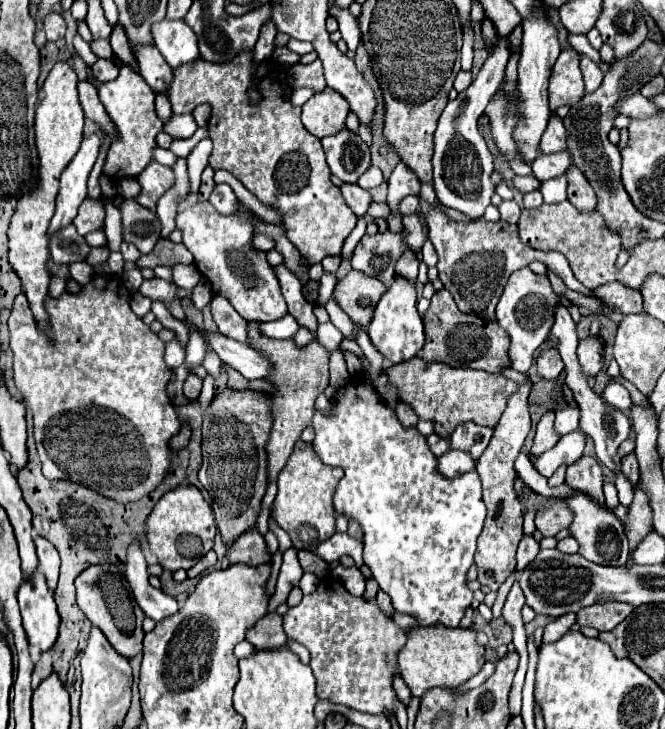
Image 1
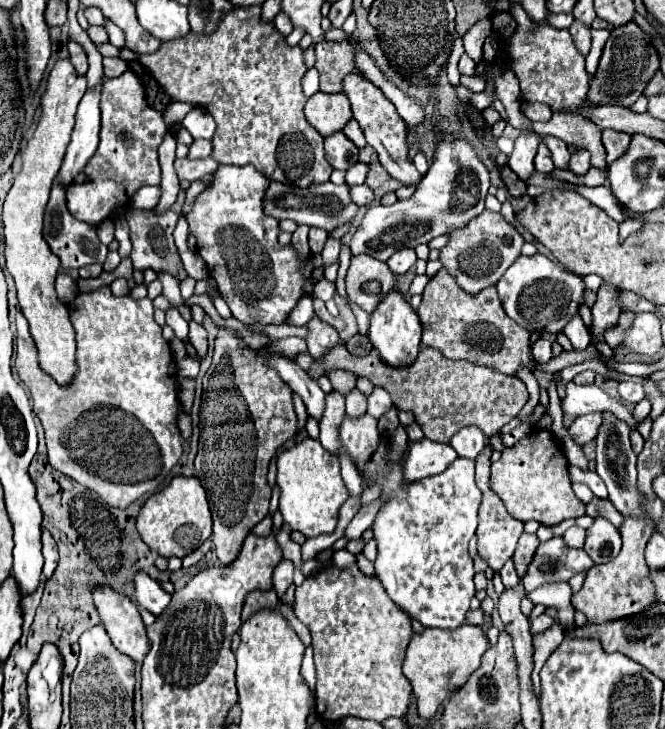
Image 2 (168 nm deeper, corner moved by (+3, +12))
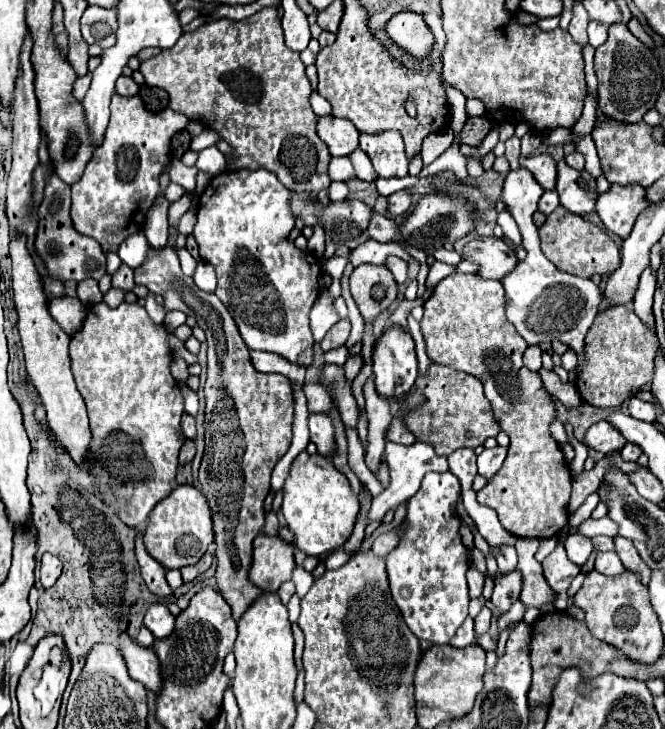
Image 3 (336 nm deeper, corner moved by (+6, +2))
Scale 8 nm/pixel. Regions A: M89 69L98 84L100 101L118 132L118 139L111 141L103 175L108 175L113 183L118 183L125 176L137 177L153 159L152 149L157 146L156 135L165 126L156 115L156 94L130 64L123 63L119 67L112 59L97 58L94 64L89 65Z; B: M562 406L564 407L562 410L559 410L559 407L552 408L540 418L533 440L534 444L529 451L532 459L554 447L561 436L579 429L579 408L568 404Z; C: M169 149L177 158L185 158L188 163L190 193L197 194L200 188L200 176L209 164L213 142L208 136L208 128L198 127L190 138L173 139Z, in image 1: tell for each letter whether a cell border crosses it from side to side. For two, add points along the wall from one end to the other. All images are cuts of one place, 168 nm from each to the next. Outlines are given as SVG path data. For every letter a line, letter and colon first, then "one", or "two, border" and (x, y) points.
A: two, border (119, 67), (116, 76), (98, 84)
B: two, border (556, 408), (554, 411), (553, 429), (559, 437)
C: two, border (208, 137), (204, 137), (189, 152), (185, 159)

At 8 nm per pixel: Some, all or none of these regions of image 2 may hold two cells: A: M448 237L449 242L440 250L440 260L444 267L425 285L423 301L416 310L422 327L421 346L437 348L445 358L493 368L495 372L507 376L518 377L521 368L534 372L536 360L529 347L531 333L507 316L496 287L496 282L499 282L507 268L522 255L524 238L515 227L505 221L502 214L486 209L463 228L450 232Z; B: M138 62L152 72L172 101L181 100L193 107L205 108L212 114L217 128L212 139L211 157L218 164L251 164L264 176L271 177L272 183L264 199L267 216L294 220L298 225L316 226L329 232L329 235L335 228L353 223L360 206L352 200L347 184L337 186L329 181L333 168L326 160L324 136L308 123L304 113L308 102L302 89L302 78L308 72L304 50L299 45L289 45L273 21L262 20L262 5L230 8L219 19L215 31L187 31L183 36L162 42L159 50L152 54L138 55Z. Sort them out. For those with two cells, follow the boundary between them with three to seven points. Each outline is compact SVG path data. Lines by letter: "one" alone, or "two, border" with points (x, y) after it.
A: two, border (443, 267), (468, 292), (474, 293), (489, 285), (495, 285)
B: two, border (272, 181), (281, 181), (300, 187), (305, 187), (311, 183), (328, 181)

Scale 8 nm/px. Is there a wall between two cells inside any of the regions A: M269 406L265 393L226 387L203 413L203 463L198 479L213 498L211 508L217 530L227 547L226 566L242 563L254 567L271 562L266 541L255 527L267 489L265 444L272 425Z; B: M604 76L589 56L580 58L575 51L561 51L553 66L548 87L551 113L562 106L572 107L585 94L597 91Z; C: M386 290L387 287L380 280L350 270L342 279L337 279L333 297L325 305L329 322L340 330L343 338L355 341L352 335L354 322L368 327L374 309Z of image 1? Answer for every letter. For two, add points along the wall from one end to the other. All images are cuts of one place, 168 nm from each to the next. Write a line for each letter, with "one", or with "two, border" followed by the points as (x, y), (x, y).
A: two, border (255, 527), (250, 527), (243, 531), (228, 547)
B: two, border (580, 58), (578, 64), (584, 82), (585, 93)
C: two, border (332, 297), (338, 307), (353, 323)

